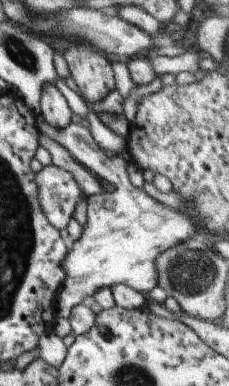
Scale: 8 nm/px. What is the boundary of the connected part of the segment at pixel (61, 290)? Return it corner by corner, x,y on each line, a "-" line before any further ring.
36,113
35,117
36,128
41,135
47,135
67,150
78,163
86,165
95,177
99,176
99,178
103,178
105,182
109,182
113,186
113,190
109,190
109,192
88,195
84,198
86,201
86,223
82,227
80,238
73,242
71,250
67,251
65,258
62,260
64,281
59,285
56,294
57,316
67,319
71,308
81,303
87,303
96,290
101,287
111,288
114,284
124,284
145,295
156,286
157,268
155,268
155,259
158,255
189,237
195,236
201,228
196,225
189,214
171,209
148,196
143,189
133,186
129,182
124,160
119,154
115,154
114,158
107,158
99,149
95,140
91,138
89,130
81,124
70,122
63,128
52,127
41,114

